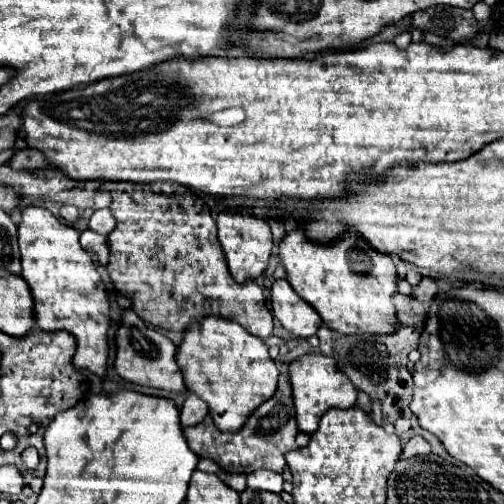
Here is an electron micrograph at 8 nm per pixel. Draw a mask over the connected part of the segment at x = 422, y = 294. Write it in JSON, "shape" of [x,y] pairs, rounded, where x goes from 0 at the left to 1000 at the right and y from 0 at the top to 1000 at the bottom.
{"shape":[[[839,554],[831,562],[831,569],[819,573],[819,589],[831,593],[831,597],[855,597],[867,581],[871,581],[871,569],[867,569],[867,562],[859,554]]]}

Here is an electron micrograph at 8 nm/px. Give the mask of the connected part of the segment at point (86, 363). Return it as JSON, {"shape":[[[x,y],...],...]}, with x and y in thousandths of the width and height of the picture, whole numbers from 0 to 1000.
{"shape":[[[77,411],[46,415],[46,438],[38,446],[38,490],[42,490],[42,550],[58,562],[65,593],[69,593],[69,637],[85,657],[137,657],[153,673],[153,700],[145,708],[145,724],[153,732],[173,732],[192,748],[208,748],[212,736],[212,657],[220,649],[220,617],[216,617],[216,589],[208,569],[192,569],[200,562],[200,546],[188,534],[181,506],[157,482],[157,458],[137,446],[117,442],[117,435]]]}

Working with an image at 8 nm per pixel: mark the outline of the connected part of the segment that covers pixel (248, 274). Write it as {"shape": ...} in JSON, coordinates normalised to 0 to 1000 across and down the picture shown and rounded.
{"shape":[[[446,419],[431,427],[431,450],[435,450],[435,482],[442,490],[454,538],[470,562],[486,562],[494,554],[510,554],[514,546],[526,542],[538,510],[538,458],[534,442],[526,435],[498,431],[490,423],[466,423],[466,419]]]}

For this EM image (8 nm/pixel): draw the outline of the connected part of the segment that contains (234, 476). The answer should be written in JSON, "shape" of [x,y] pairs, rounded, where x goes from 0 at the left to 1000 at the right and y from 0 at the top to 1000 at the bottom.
{"shape":[[[450,938],[448,958],[454,958],[462,970],[476,978],[490,968],[488,942],[478,938]]]}

